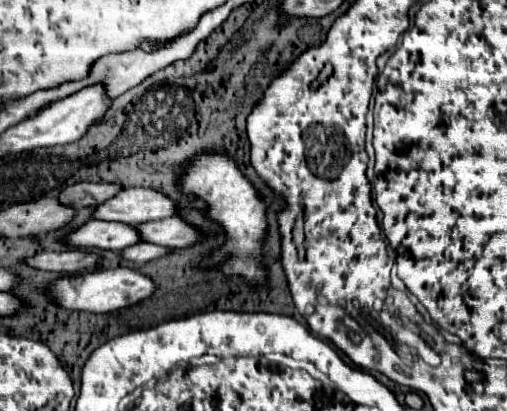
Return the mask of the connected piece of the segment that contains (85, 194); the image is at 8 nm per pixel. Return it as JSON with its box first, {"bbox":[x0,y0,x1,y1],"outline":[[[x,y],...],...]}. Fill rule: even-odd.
{"bbox":[60,183,124,209],"outline":[[[76,183],[66,187],[60,193],[60,201],[64,205],[72,205],[76,209],[98,205],[108,199],[112,199],[116,193],[120,193],[124,187],[120,183]]]}

